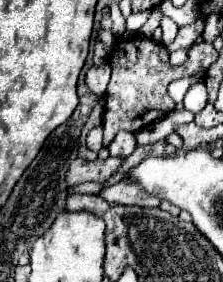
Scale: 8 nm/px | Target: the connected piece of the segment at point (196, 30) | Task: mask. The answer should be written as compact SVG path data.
M203 18L197 20L193 26L183 26L177 32L177 38L173 40L171 46L167 46L167 52L175 52L177 48L189 48L193 46L193 42L197 42L201 38L203 32Z

